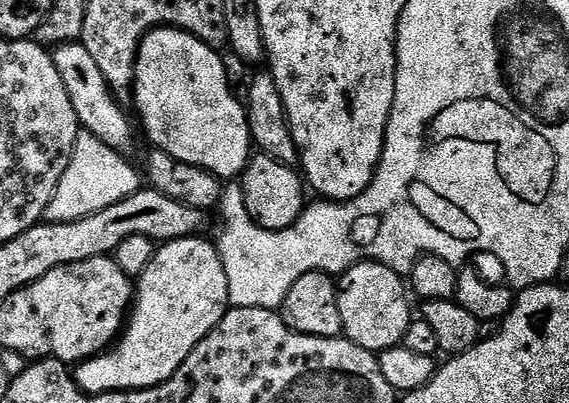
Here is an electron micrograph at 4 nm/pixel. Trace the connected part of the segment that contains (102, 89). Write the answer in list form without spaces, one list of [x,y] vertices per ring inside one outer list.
[[[80,42],[61,44],[52,49],[51,55],[59,78],[63,78],[63,86],[67,86],[67,98],[71,98],[71,106],[75,106],[78,125],[99,138],[99,142],[111,146],[111,150],[129,154],[133,148],[133,124],[129,121],[128,114],[121,109],[121,104],[117,101],[120,99],[115,95],[107,78],[103,78],[103,70],[99,70],[95,58],[91,58],[87,46]]]

